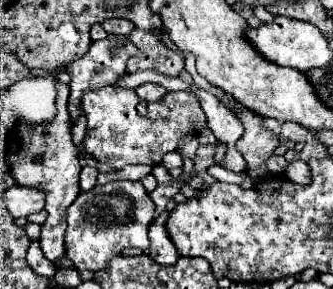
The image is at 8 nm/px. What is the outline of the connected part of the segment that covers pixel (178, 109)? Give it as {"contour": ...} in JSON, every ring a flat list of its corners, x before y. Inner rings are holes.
{"contour":[[110,84,82,96,82,110,88,120,88,130,82,140,84,150,94,160,112,166,114,170,122,170,128,164,156,166,166,152,176,150,176,144,184,134,196,134,206,126,200,102,188,90,168,92,164,100,148,104,138,98,132,88]]}

